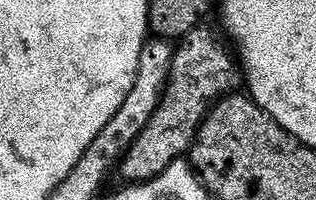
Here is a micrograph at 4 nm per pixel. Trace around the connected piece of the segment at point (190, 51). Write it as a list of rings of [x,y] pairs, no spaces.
[[[194,25],[183,37],[177,38],[156,111],[152,111],[148,123],[144,123],[144,129],[136,135],[116,166],[116,173],[123,177],[123,182],[148,181],[162,173],[164,167],[179,160],[189,150],[210,106],[239,88],[240,66],[235,54],[220,36],[219,30],[209,29],[208,25]]]

